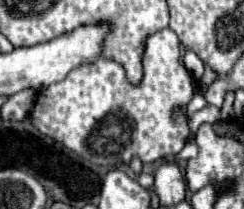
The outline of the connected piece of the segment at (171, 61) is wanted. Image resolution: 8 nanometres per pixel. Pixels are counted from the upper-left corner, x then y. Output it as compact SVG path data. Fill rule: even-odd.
M160 29L144 39L142 69L144 69L142 81L138 85L132 85L128 83L124 67L112 59L98 59L96 63L82 65L82 69L70 71L64 81L52 83L38 93L36 105L30 113L30 123L40 133L62 143L64 147L78 153L86 161L110 169L128 165L134 157L138 157L142 163L152 163L156 159L176 155L190 135L184 111L190 99L194 97L194 87L192 75L180 61L180 43L174 31Z

